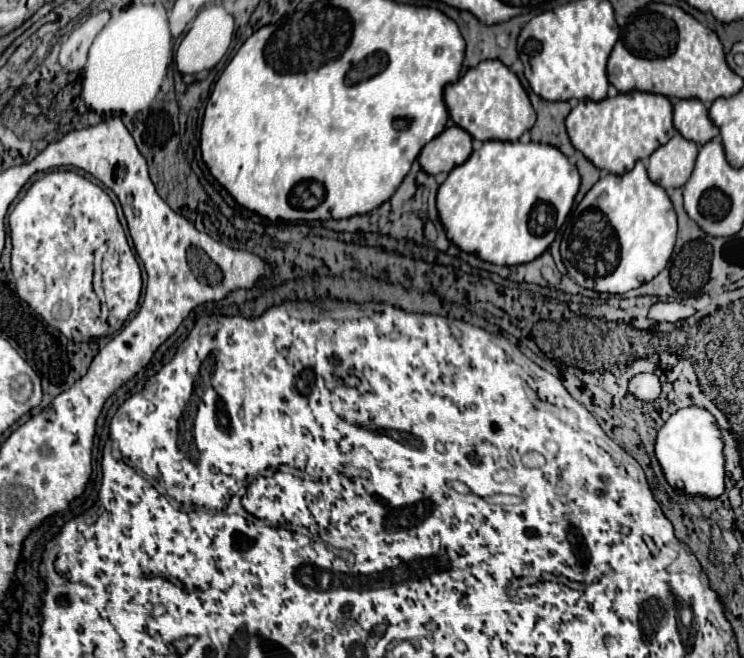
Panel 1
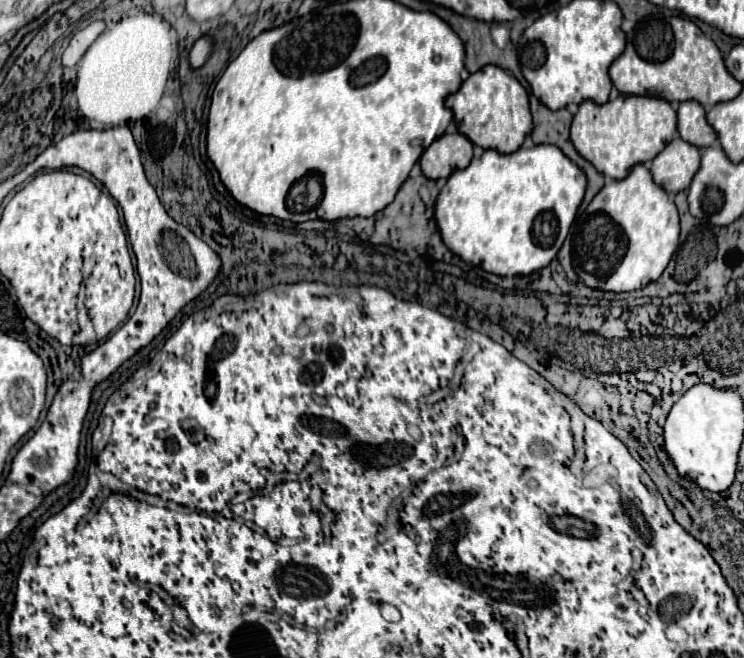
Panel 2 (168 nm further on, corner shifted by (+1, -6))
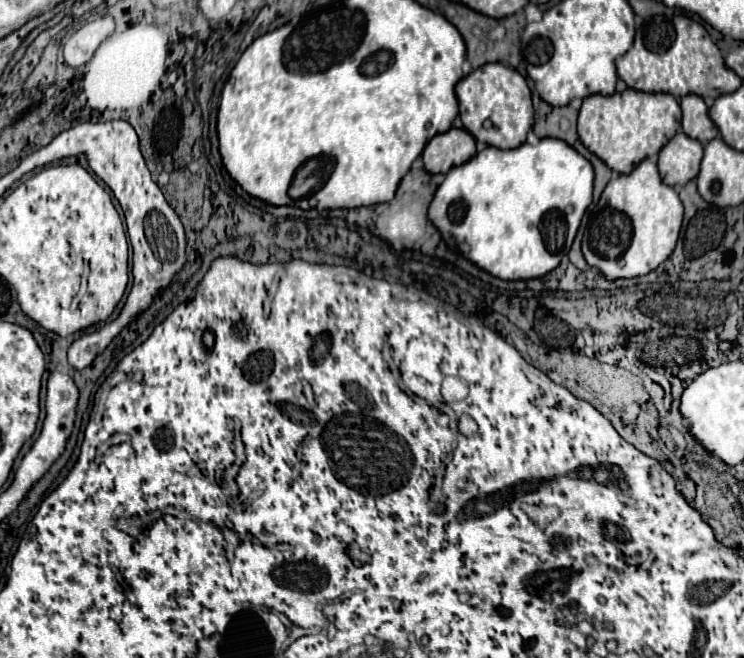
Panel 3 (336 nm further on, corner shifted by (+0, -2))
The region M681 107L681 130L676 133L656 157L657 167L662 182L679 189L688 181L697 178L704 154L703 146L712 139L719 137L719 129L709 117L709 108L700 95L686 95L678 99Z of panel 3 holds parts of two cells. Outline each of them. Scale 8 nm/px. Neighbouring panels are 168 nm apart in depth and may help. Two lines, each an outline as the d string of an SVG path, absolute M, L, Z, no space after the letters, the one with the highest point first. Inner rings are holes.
M686 95L678 99L681 107L681 130L703 145L719 137L719 129L709 117L709 108L700 95Z
M680 130L656 157L662 182L679 189L697 178L704 154L703 143Z

